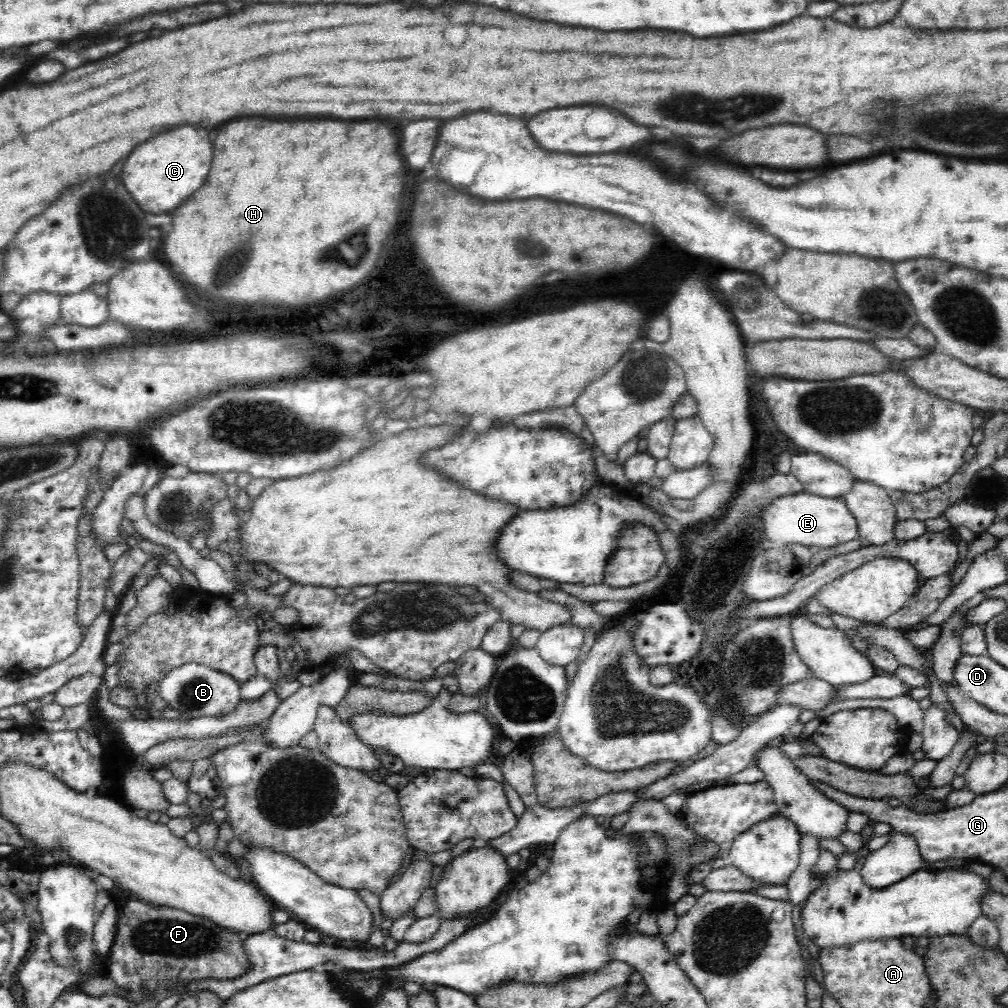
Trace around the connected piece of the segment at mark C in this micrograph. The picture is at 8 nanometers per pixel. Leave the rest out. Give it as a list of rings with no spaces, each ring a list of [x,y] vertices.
[[[178,126],[130,152],[122,168],[122,184],[142,210],[150,214],[170,212],[182,204],[180,200],[186,200],[198,188],[202,188],[206,174],[210,172],[210,162],[212,144],[208,140],[208,132],[204,128]]]

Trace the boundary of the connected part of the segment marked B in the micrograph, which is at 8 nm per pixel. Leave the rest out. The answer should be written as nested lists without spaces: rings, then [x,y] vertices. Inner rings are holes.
[[[189,662],[170,670],[158,682],[158,695],[168,705],[168,708],[178,712],[183,718],[197,719],[205,716],[218,716],[228,714],[234,710],[241,700],[239,682],[225,672],[218,672],[213,668]]]

